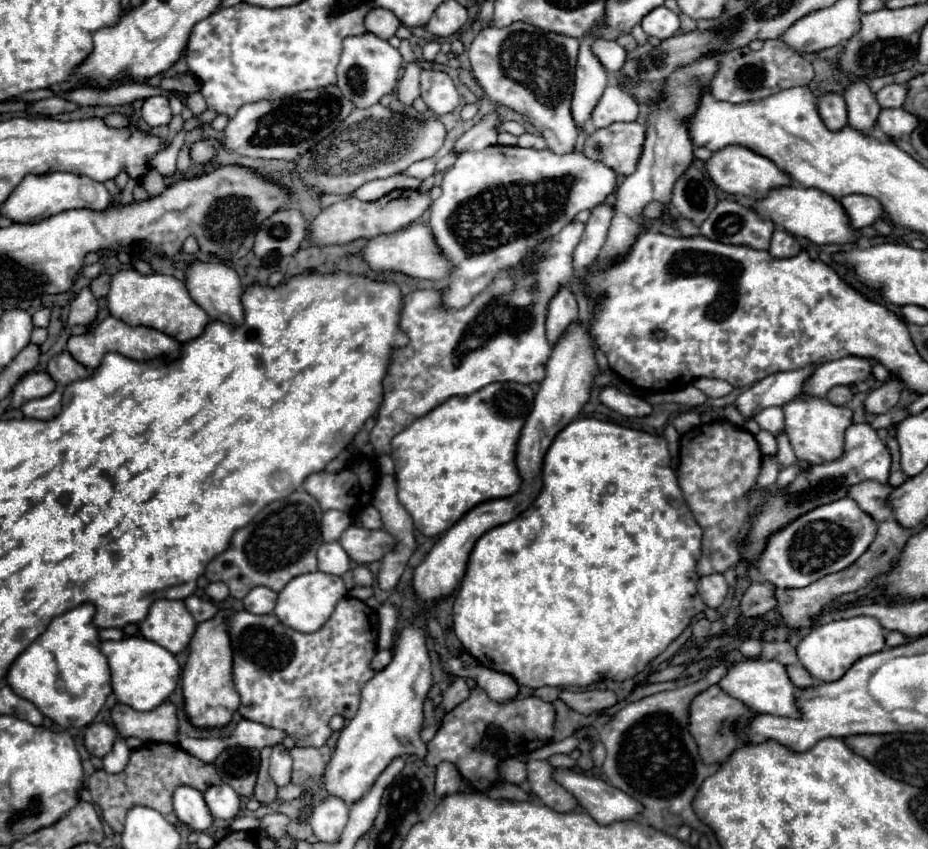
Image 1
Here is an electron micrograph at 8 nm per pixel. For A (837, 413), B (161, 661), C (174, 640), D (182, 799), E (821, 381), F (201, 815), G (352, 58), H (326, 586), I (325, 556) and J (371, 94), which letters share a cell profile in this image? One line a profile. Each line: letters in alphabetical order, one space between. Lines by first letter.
A
B
C
D F
E
G J
H
I

